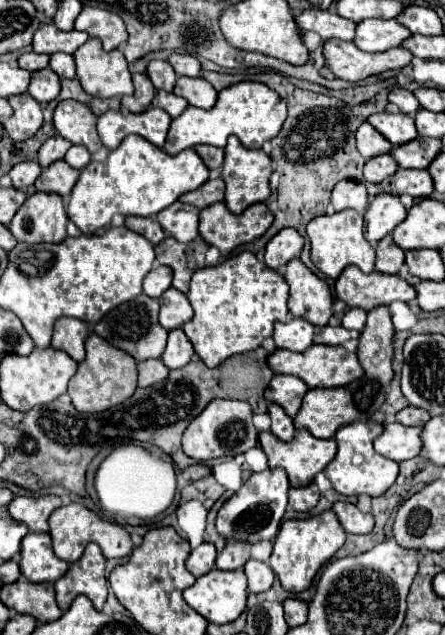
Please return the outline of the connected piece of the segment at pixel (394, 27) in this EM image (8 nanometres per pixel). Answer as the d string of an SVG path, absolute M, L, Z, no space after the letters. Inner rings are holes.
M369 19L369 21L359 21L355 29L355 39L353 43L361 51L383 51L391 47L399 47L405 37L409 37L409 29L405 29L401 23L395 19Z

